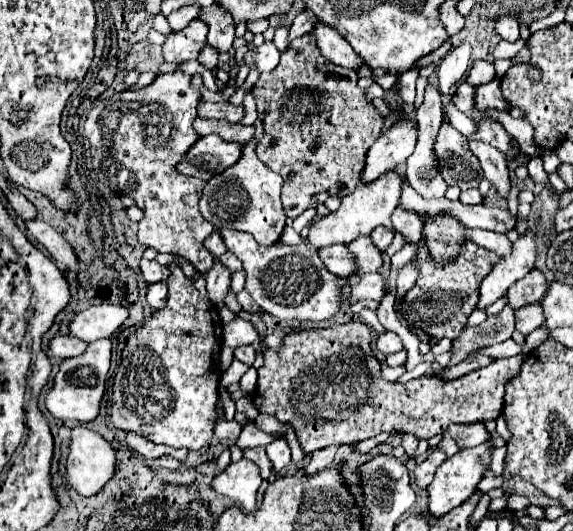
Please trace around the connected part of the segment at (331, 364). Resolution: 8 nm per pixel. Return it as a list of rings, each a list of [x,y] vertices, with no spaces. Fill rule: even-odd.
[[[349,322],[343,326],[331,328],[311,328],[299,330],[283,338],[281,348],[269,348],[265,352],[265,364],[259,368],[259,380],[255,390],[255,406],[259,412],[277,416],[281,422],[291,422],[297,432],[299,444],[305,454],[327,448],[331,444],[353,444],[365,438],[377,436],[383,430],[389,434],[405,434],[411,432],[417,438],[433,438],[435,434],[443,434],[449,424],[471,424],[495,420],[503,408],[505,384],[519,374],[519,368],[525,360],[525,354],[517,354],[513,358],[493,360],[489,366],[469,372],[455,380],[445,380],[439,374],[421,376],[411,382],[387,382],[381,376],[381,366],[371,352],[371,330],[363,322]]]

